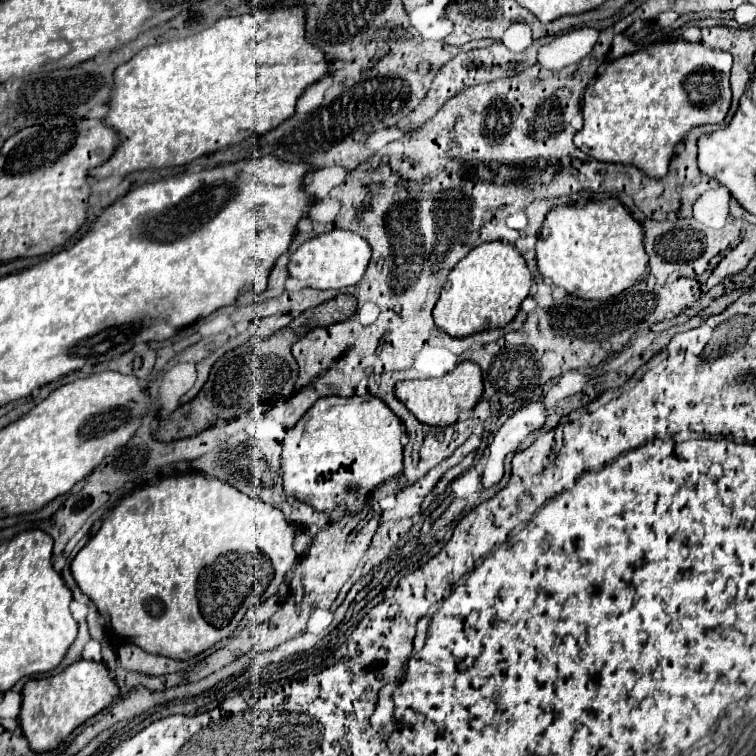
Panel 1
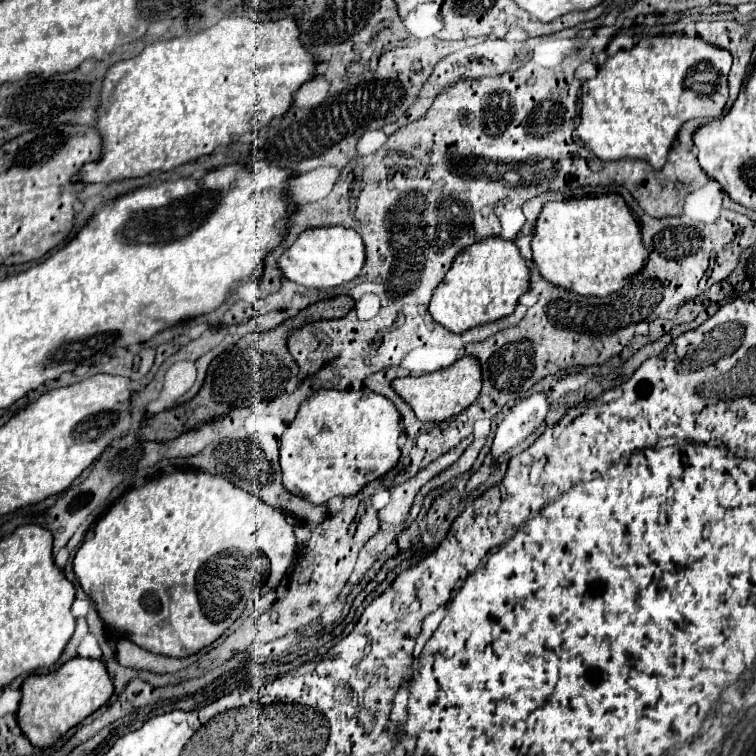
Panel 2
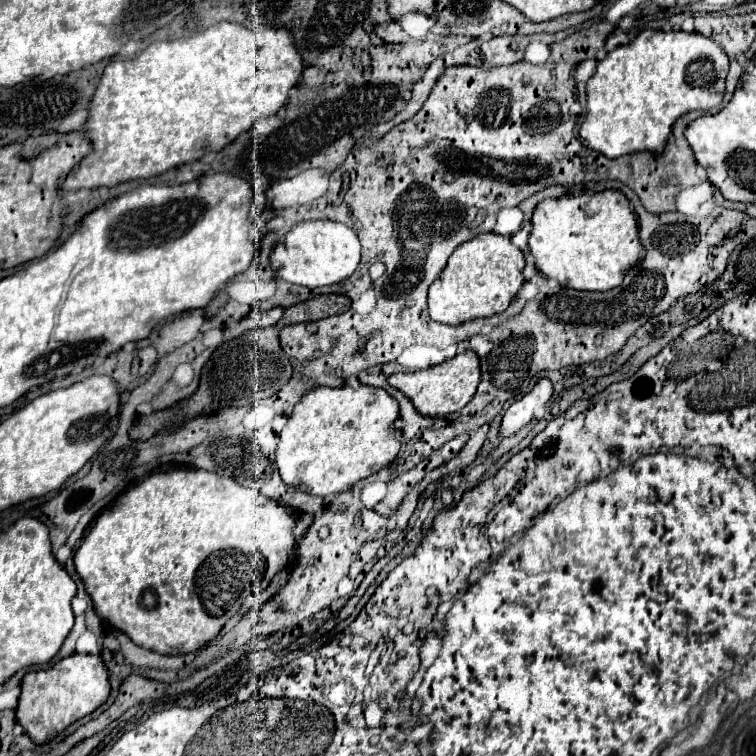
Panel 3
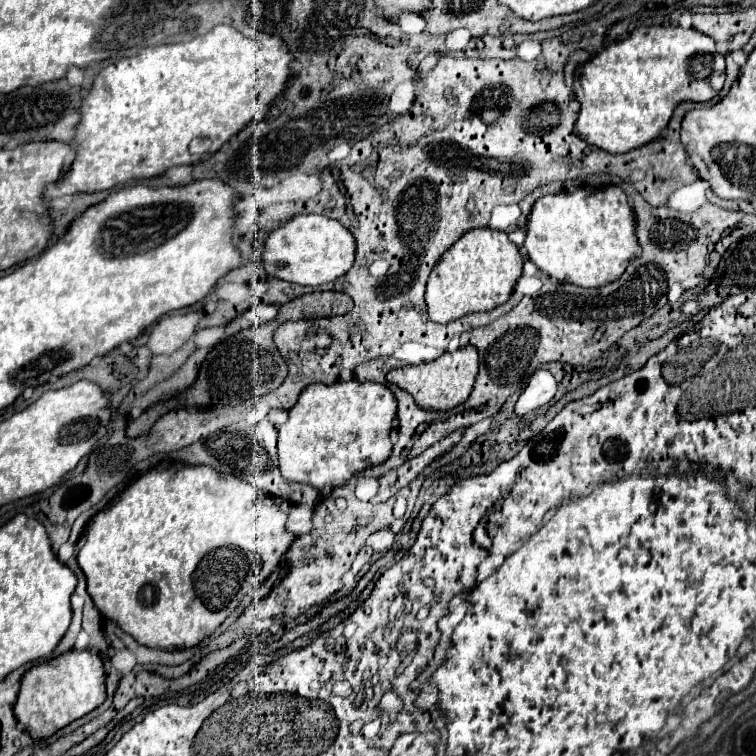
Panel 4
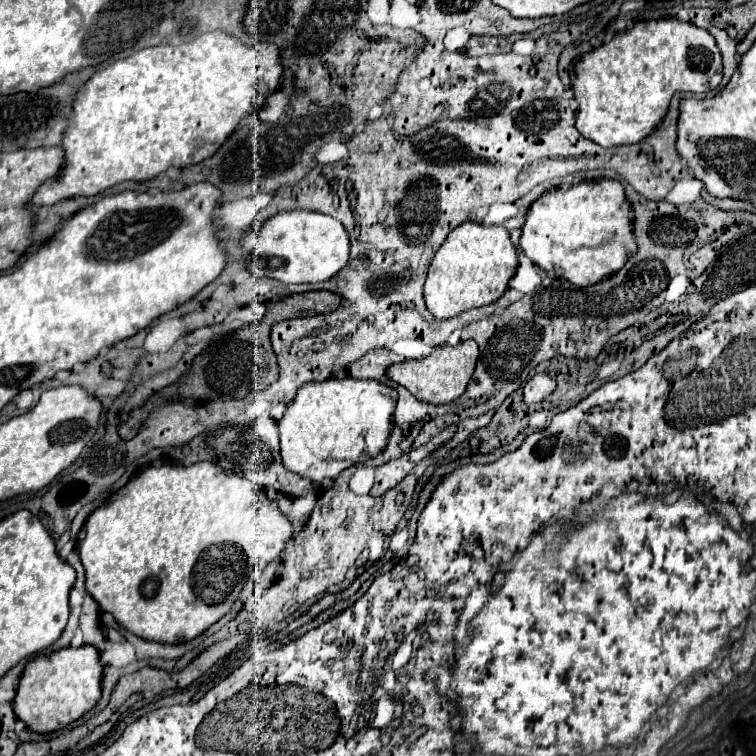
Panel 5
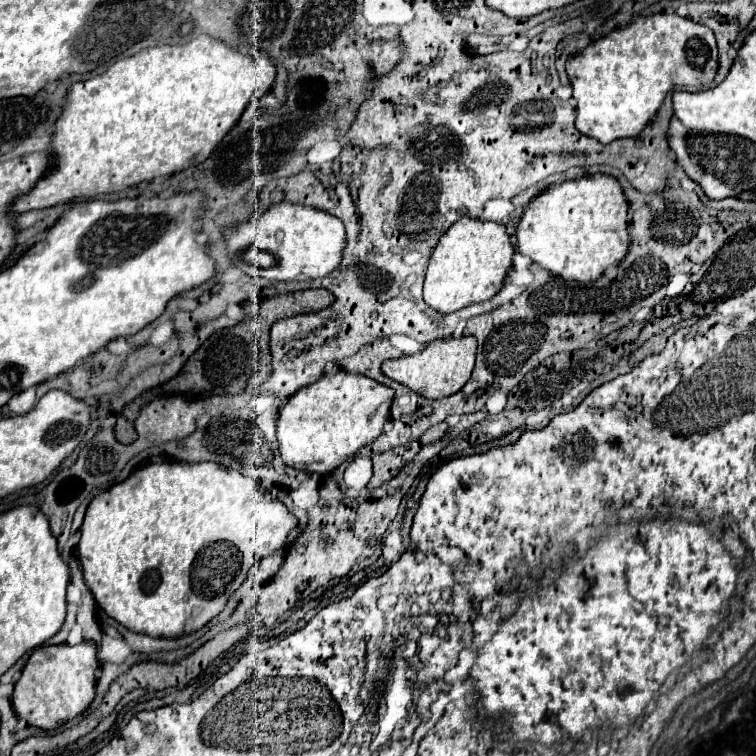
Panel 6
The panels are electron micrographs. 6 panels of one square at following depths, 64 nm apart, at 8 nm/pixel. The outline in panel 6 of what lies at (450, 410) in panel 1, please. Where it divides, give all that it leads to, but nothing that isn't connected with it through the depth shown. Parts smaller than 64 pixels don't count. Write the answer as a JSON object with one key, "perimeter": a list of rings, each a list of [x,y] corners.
{"perimeter":[[[474,336],[444,338],[444,340],[434,340],[432,344],[428,344],[424,350],[420,350],[416,354],[386,360],[382,372],[388,378],[408,386],[416,394],[430,398],[430,400],[438,400],[438,398],[456,394],[470,380],[470,374],[474,368],[474,358],[476,358],[476,338]]]}

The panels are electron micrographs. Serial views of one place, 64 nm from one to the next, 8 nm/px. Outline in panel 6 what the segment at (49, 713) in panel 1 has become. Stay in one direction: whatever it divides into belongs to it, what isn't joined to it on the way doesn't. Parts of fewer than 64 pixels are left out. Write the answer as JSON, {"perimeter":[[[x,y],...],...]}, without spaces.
{"perimeter":[[[80,642],[76,646],[40,646],[28,658],[12,692],[12,708],[28,724],[42,730],[54,730],[74,716],[82,714],[94,700],[96,672],[100,664],[96,660],[96,644]]]}

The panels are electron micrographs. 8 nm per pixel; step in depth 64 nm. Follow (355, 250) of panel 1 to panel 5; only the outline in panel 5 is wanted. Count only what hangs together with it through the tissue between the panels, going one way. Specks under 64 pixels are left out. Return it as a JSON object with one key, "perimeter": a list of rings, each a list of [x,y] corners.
{"perimeter":[[[314,210],[276,212],[268,220],[260,222],[260,226],[254,226],[250,232],[246,232],[246,236],[240,240],[240,246],[246,254],[280,258],[280,268],[272,270],[264,266],[262,274],[284,284],[330,280],[340,268],[346,266],[350,254],[350,240],[342,222]]]}

